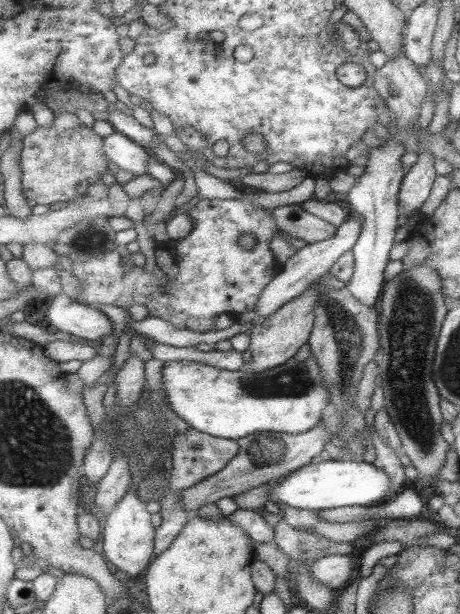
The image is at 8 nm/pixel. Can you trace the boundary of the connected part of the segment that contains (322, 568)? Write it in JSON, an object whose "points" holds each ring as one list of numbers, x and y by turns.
{"points":[[329,554,316,561,312,573,327,587,345,587,359,575,361,556,358,554]]}

